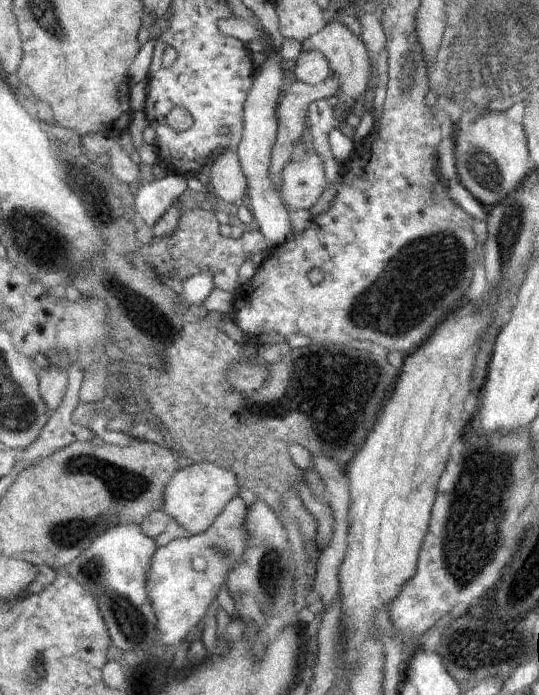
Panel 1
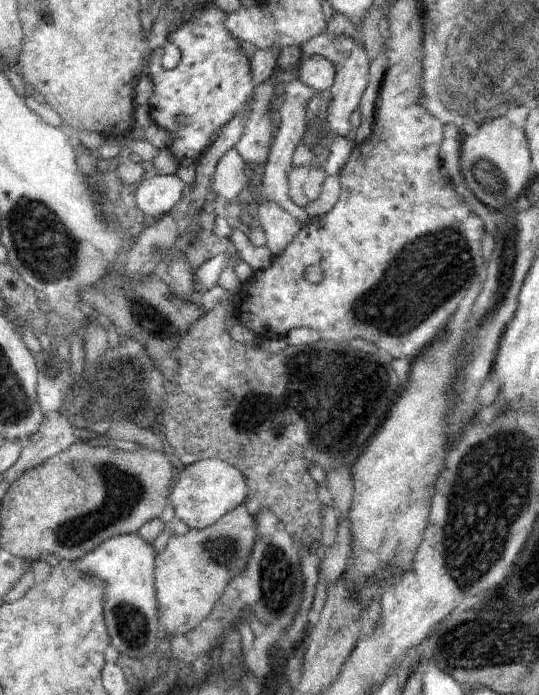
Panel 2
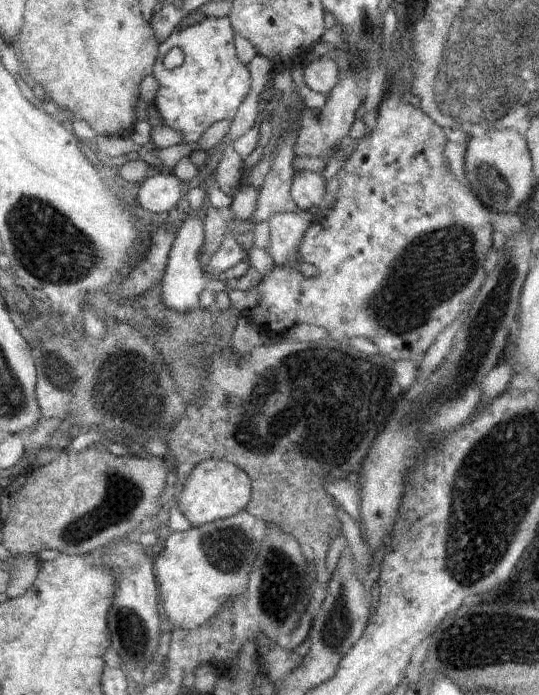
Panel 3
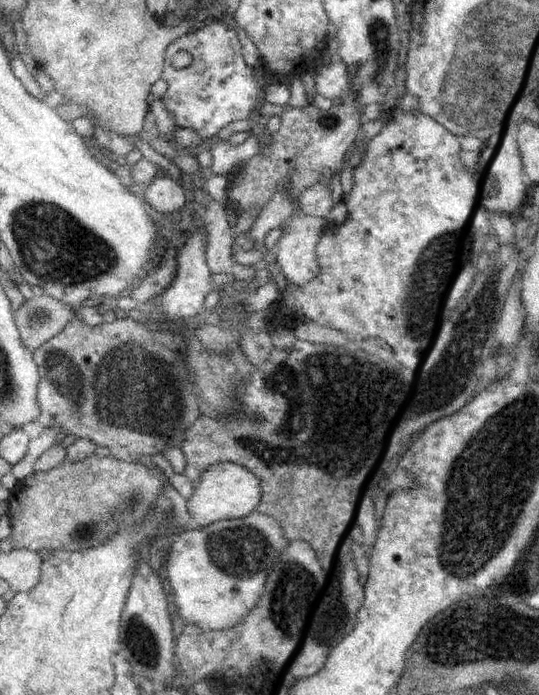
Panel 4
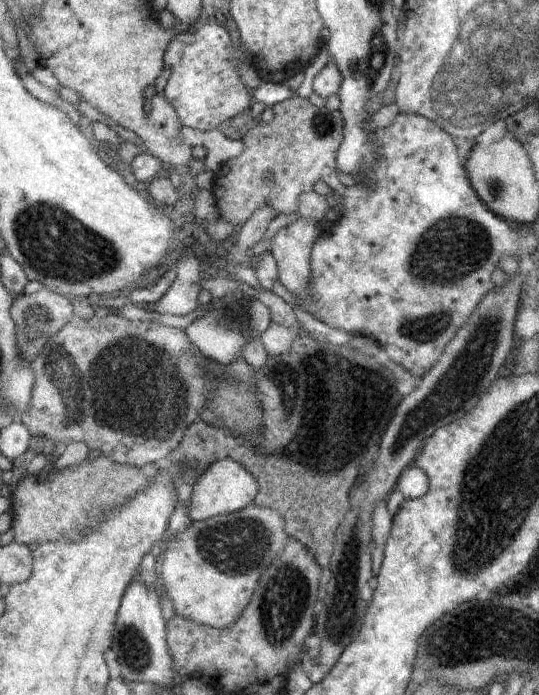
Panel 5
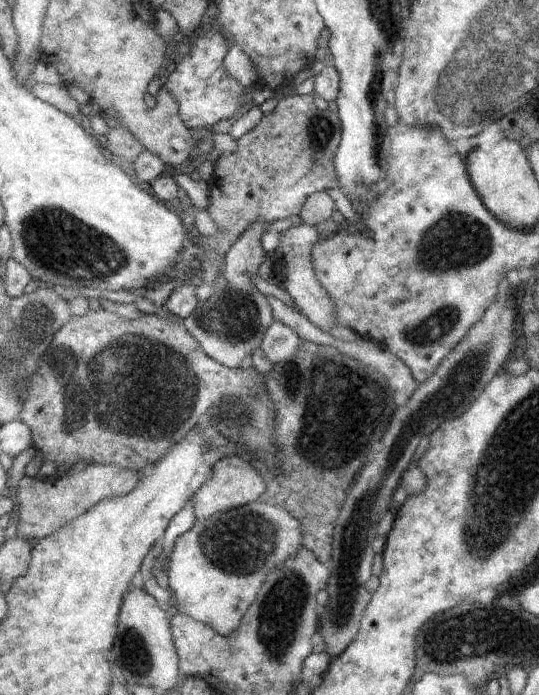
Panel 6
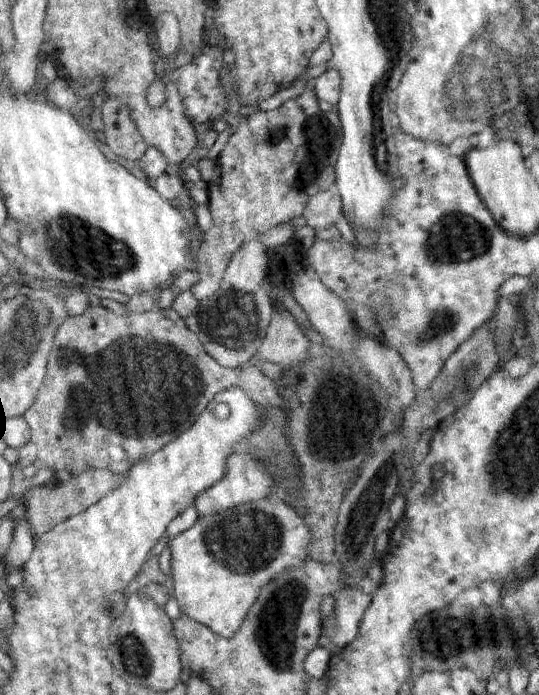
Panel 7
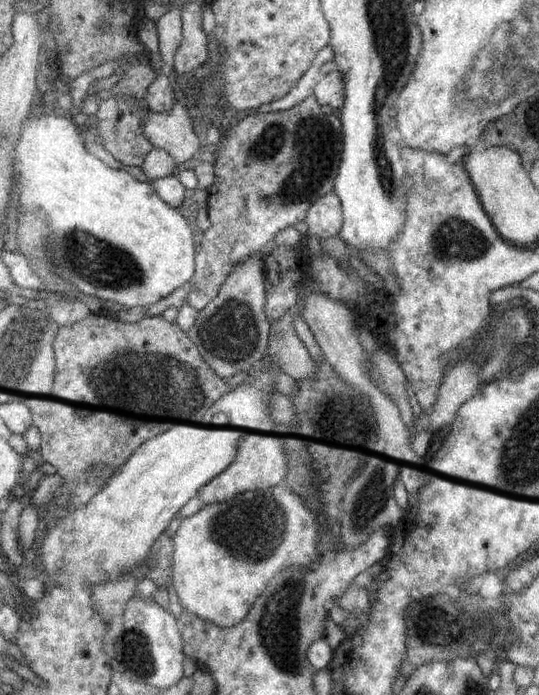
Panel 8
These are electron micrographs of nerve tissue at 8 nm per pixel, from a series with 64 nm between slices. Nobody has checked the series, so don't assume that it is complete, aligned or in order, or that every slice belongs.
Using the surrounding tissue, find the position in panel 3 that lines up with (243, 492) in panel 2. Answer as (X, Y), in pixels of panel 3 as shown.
(243, 492)

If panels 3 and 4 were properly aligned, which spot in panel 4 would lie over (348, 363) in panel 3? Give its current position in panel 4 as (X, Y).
(359, 367)

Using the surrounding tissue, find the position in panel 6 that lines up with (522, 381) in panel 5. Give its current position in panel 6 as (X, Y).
(522, 381)

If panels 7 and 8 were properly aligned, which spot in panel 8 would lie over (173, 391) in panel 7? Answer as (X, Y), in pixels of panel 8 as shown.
(171, 403)

